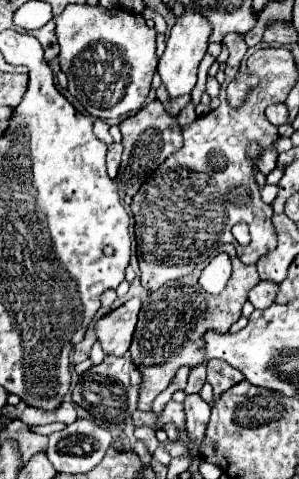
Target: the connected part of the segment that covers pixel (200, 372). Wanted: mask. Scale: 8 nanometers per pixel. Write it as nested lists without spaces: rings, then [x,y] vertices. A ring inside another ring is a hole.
[[[206,362],[200,364],[200,366],[196,366],[196,368],[190,372],[188,384],[186,384],[184,392],[186,392],[186,394],[196,394],[196,392],[202,390],[204,384],[206,384]]]

